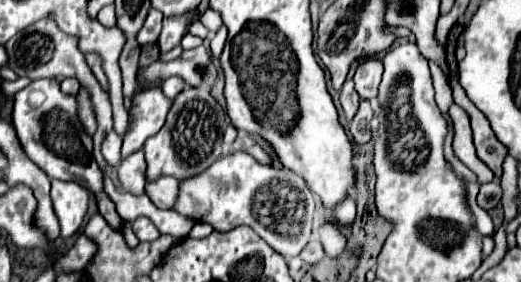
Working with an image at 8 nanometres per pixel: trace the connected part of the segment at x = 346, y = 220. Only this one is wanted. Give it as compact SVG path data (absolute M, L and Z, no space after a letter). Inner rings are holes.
M347 196L335 210L338 225L343 228L351 226L355 220L356 212L356 202L350 196Z

